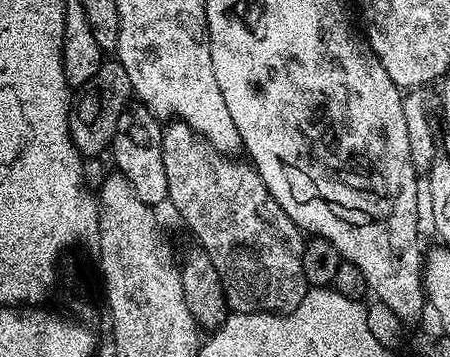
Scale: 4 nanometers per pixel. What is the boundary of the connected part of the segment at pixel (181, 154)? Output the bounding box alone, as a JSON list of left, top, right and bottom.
[162,121,308,315]

